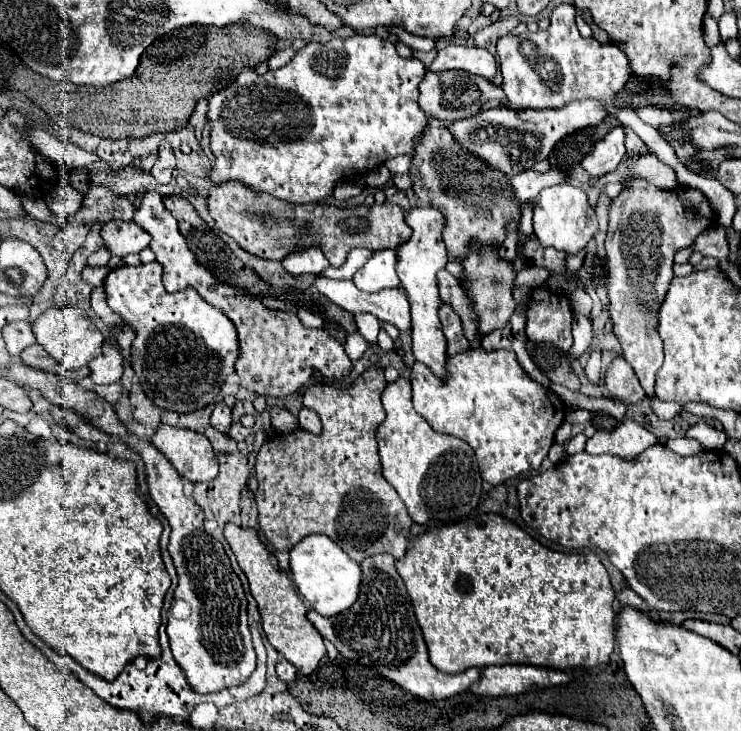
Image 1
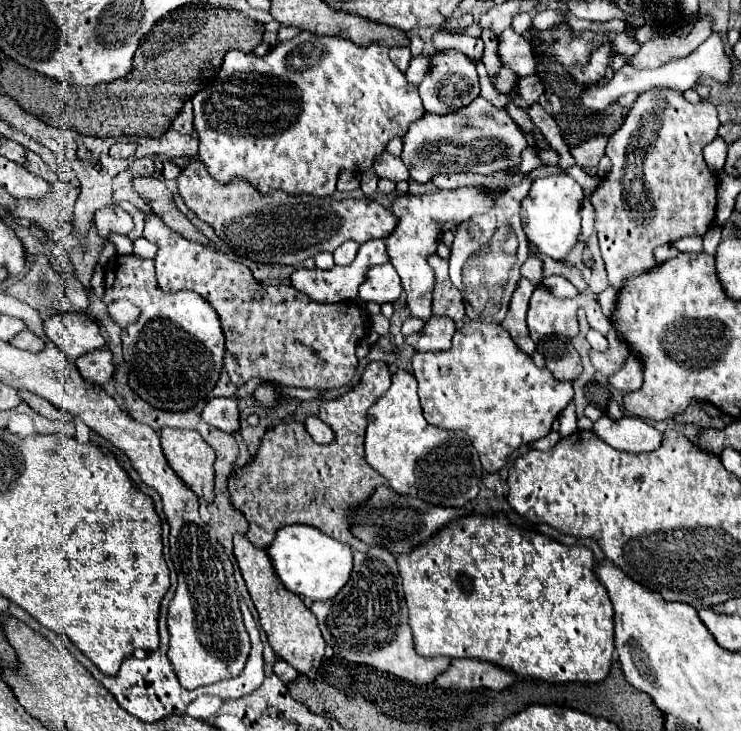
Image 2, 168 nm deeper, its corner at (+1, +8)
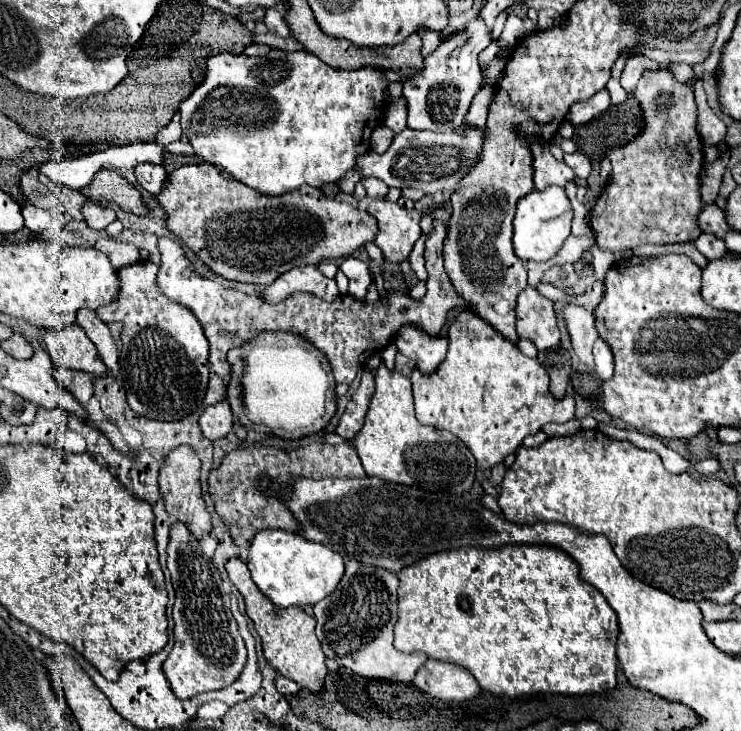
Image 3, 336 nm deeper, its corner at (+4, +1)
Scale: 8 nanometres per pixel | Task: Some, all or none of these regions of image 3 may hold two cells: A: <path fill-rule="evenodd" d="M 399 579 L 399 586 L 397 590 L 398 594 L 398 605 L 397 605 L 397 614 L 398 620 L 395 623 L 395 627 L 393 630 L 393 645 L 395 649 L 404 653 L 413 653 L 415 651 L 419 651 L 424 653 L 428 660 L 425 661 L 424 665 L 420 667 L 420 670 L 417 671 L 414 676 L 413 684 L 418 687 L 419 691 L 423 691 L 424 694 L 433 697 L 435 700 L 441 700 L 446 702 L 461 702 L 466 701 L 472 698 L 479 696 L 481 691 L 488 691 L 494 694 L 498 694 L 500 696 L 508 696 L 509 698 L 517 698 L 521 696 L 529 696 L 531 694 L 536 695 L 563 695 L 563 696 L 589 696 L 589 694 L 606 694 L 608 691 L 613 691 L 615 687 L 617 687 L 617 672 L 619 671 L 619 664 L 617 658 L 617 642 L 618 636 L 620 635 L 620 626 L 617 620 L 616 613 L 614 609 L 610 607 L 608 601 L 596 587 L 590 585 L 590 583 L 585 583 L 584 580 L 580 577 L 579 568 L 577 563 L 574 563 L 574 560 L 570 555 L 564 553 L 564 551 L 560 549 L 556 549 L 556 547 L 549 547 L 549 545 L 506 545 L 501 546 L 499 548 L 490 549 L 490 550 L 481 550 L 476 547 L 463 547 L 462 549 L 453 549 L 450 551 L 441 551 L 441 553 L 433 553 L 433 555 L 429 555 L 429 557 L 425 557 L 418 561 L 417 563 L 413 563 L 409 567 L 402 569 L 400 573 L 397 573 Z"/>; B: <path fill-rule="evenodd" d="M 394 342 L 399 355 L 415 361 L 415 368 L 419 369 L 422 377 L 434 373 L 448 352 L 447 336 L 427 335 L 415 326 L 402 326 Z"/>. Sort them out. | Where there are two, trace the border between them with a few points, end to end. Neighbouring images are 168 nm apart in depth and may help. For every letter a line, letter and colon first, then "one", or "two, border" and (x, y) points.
A: two, border (428, 658), (444, 660), (462, 666), (470, 673), (482, 690)
B: one

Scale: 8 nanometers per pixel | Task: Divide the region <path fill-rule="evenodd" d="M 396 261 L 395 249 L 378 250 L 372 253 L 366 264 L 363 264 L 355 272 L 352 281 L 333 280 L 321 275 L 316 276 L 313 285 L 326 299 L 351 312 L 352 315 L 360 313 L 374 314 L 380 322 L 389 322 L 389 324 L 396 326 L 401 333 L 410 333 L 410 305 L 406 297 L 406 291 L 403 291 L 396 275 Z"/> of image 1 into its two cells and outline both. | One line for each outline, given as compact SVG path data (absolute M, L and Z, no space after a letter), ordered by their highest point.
M395 249L378 250L355 272L352 281L355 281L358 290L367 293L399 288L401 284L395 271L396 261Z
M323 275L316 276L313 285L324 295L324 297L326 297L326 299L344 308L344 310L351 312L352 315L360 313L374 314L380 322L389 322L389 324L396 326L401 333L410 333L411 331L410 305L406 297L406 291L403 291L402 287L385 289L375 293L367 293L358 290L355 281L333 280Z

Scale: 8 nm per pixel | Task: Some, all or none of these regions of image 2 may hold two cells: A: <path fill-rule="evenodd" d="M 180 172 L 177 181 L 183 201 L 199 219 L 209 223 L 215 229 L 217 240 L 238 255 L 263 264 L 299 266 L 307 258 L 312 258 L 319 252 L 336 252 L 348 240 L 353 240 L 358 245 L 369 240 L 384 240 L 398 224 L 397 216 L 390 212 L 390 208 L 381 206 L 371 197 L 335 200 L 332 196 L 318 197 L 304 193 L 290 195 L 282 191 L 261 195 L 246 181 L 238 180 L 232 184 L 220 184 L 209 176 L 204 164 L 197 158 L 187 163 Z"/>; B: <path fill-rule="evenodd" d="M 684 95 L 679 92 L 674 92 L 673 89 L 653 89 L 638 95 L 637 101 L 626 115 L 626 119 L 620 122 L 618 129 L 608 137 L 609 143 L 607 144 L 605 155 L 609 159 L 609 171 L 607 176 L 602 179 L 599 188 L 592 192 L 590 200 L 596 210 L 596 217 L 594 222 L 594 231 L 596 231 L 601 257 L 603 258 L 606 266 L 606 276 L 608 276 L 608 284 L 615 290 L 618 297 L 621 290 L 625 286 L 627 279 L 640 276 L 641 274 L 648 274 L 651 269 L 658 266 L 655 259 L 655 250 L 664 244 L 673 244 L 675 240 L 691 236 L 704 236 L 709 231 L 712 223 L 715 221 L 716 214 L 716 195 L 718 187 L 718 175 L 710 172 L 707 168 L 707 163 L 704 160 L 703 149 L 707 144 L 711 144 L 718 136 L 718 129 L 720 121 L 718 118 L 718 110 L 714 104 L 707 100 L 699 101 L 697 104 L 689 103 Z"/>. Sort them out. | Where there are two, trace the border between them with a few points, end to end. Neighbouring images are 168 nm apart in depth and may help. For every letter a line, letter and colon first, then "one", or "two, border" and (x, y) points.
A: one
B: one

